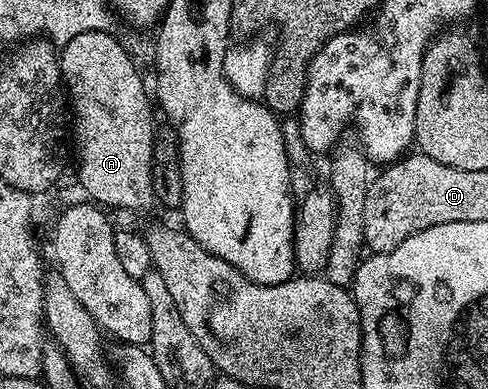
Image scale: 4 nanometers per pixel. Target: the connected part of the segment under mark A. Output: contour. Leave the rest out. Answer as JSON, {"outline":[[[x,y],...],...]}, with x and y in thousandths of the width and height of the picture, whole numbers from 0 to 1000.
{"outline":[[[180,77],[150,95],[121,131],[125,201],[141,252],[145,332],[154,337],[158,455],[189,519],[211,532],[301,542],[320,524],[314,476],[318,314],[309,249],[293,203],[250,111],[223,80]]]}

